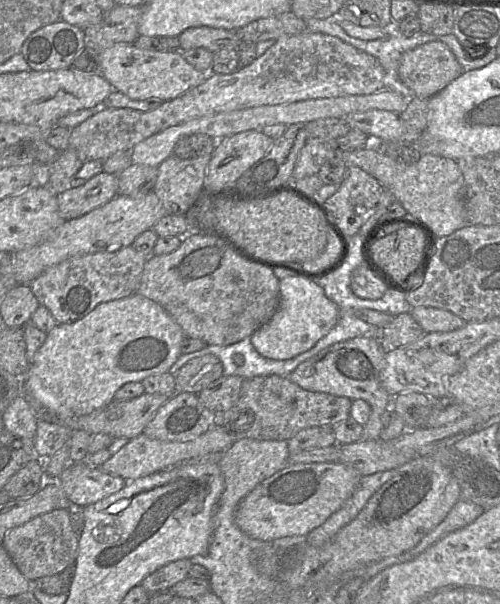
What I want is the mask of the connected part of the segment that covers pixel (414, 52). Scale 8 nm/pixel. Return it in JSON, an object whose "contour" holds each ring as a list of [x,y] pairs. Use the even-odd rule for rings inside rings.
{"contour":[[[428,42],[403,54],[400,59],[398,76],[411,91],[412,97],[429,99],[444,90],[462,74],[462,68],[455,55],[442,42]]]}

